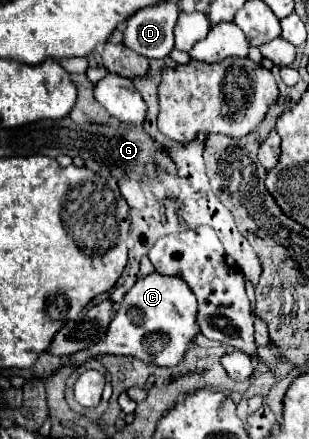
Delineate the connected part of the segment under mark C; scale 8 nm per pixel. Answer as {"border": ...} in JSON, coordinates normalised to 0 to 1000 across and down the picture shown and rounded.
{"border":[[[511,620],[453,629],[382,697],[369,729],[350,743],[350,761],[304,788],[220,811],[201,834],[259,834],[291,815],[330,806],[408,806],[505,834],[570,834],[595,815],[628,765],[647,756],[634,715],[634,674],[583,629],[531,629]]]}

